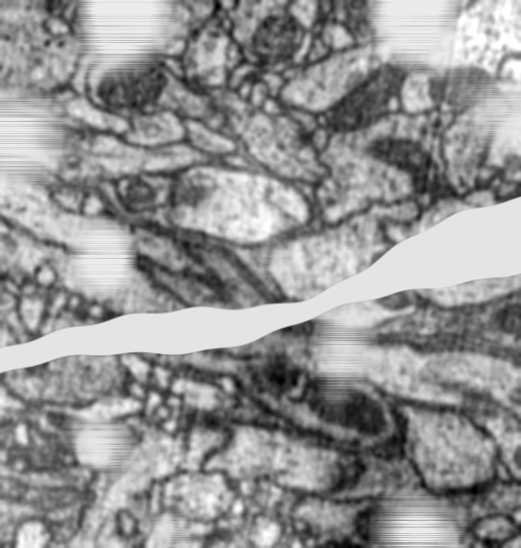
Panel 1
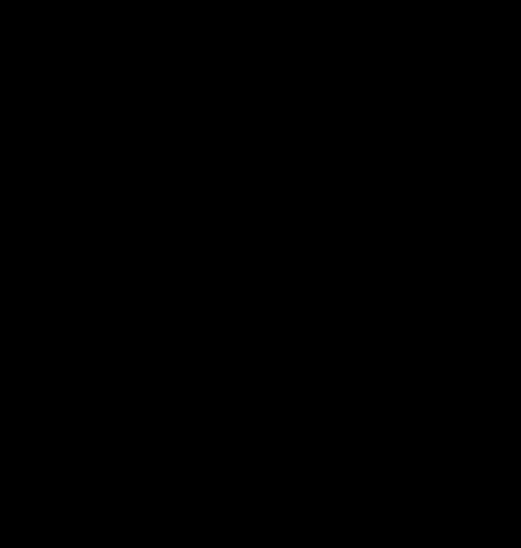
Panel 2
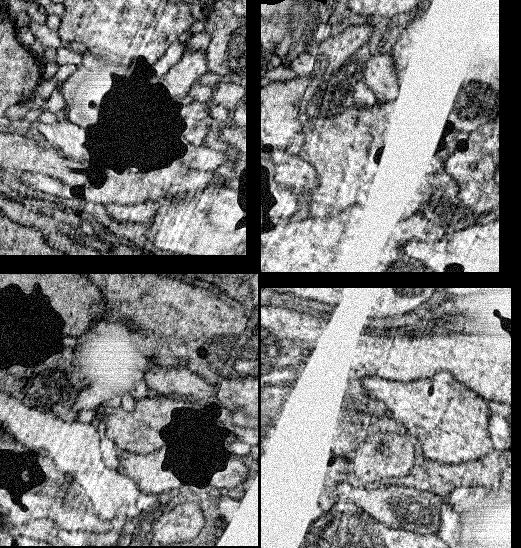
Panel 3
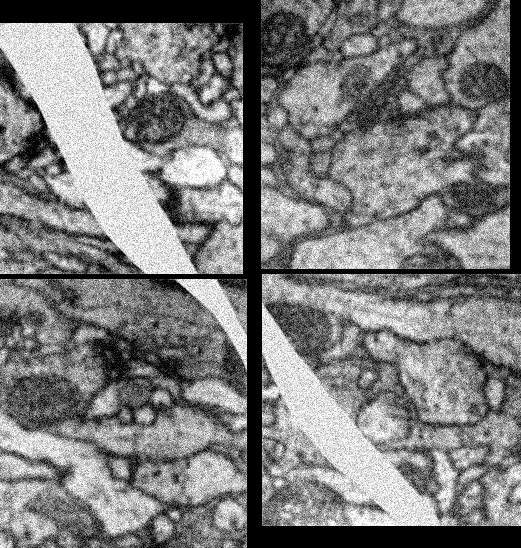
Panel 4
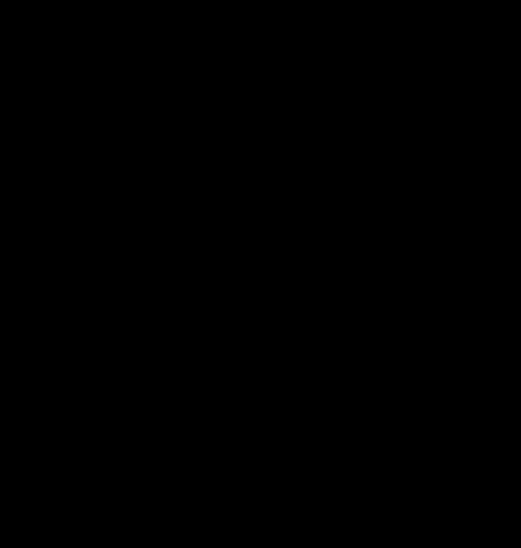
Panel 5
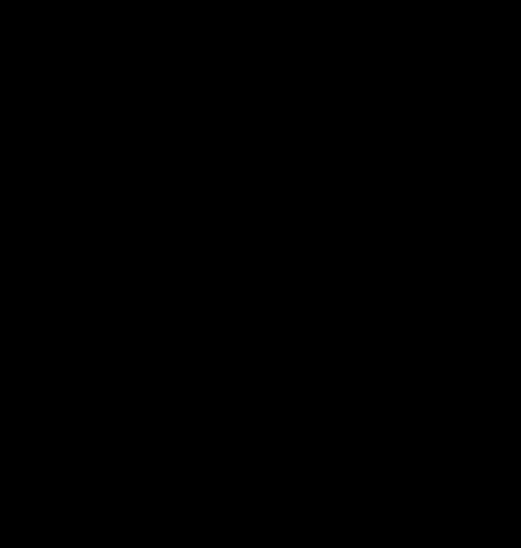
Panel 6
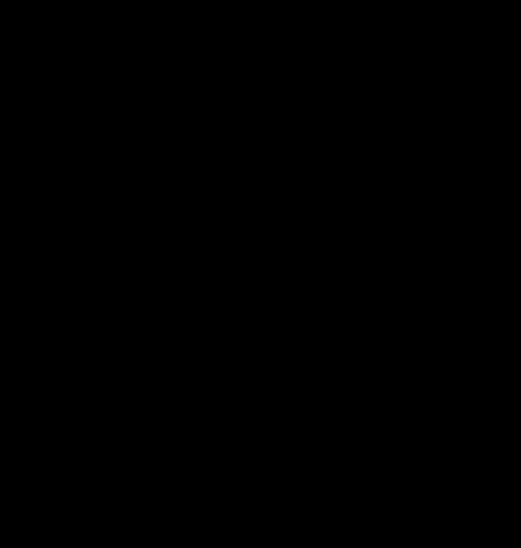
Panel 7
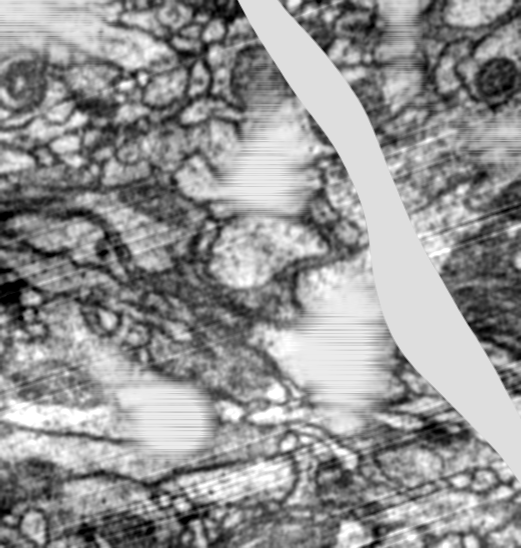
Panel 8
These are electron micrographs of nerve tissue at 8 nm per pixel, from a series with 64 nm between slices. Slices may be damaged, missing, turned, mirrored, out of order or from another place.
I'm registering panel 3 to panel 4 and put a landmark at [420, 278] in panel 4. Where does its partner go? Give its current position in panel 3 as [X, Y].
[408, 316]

